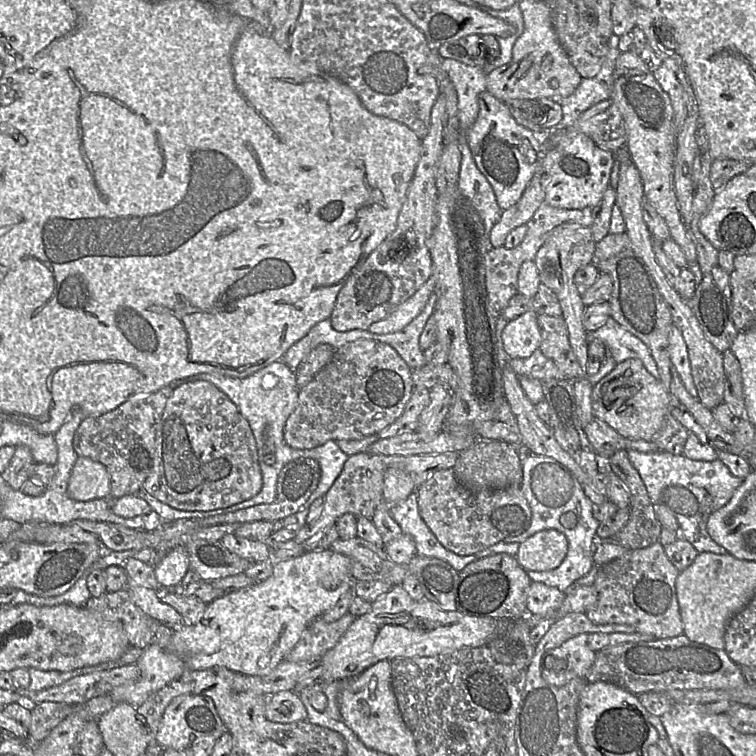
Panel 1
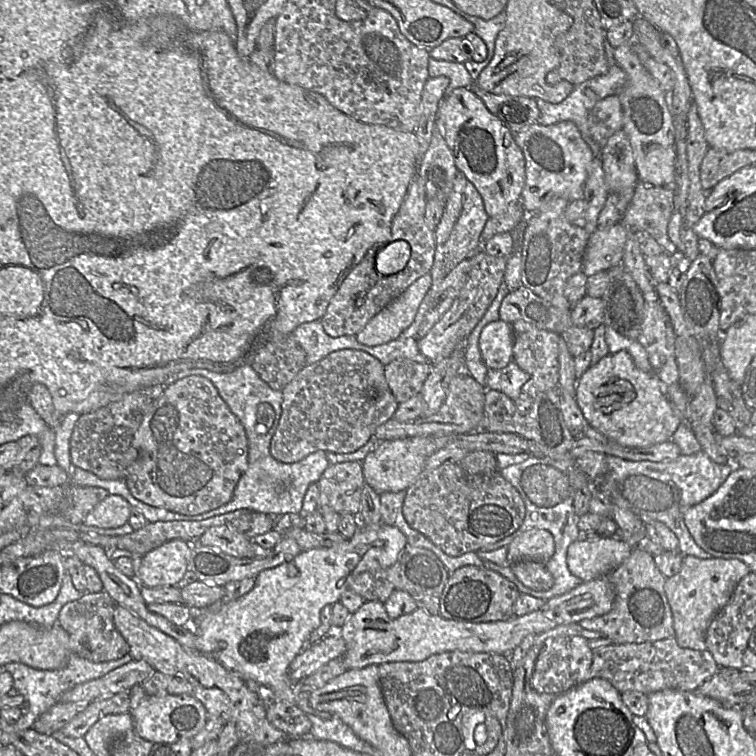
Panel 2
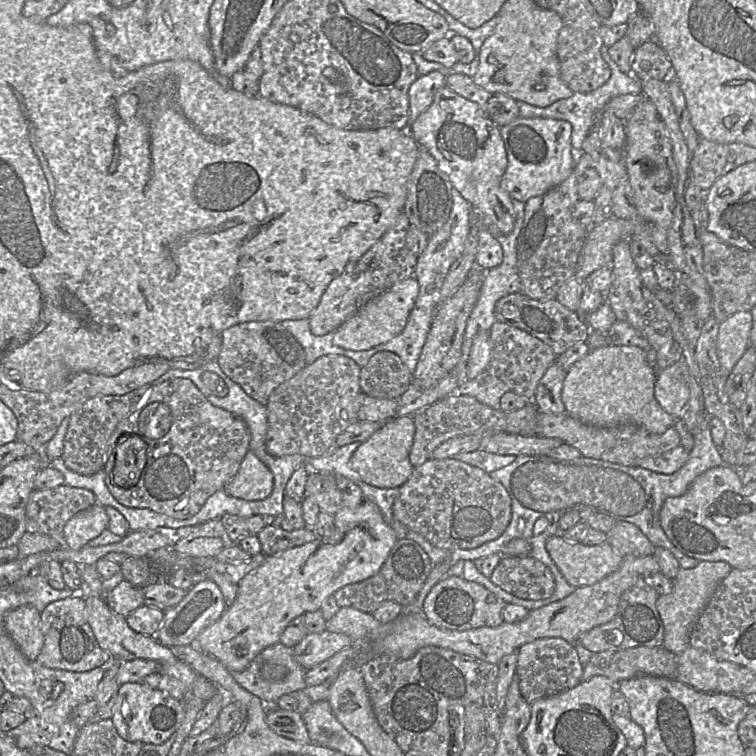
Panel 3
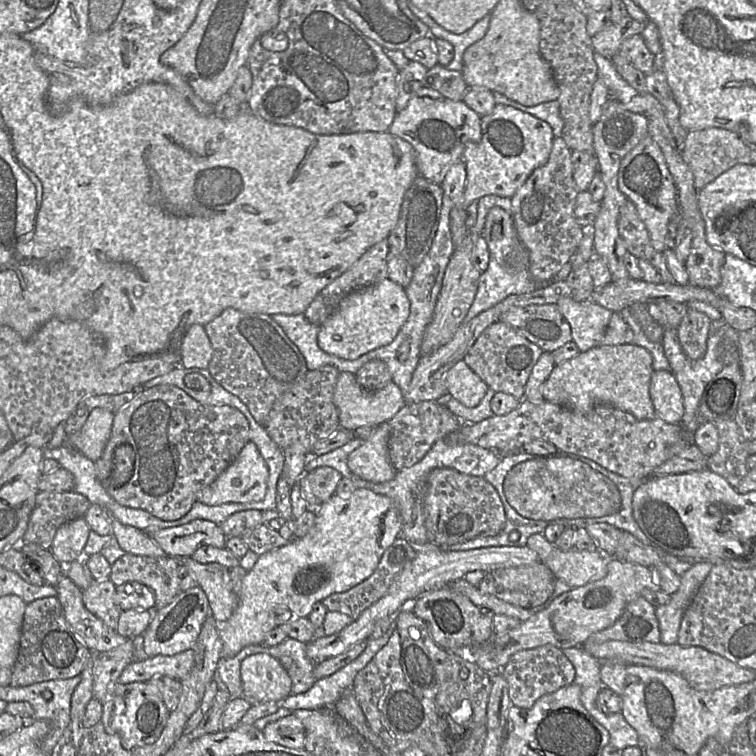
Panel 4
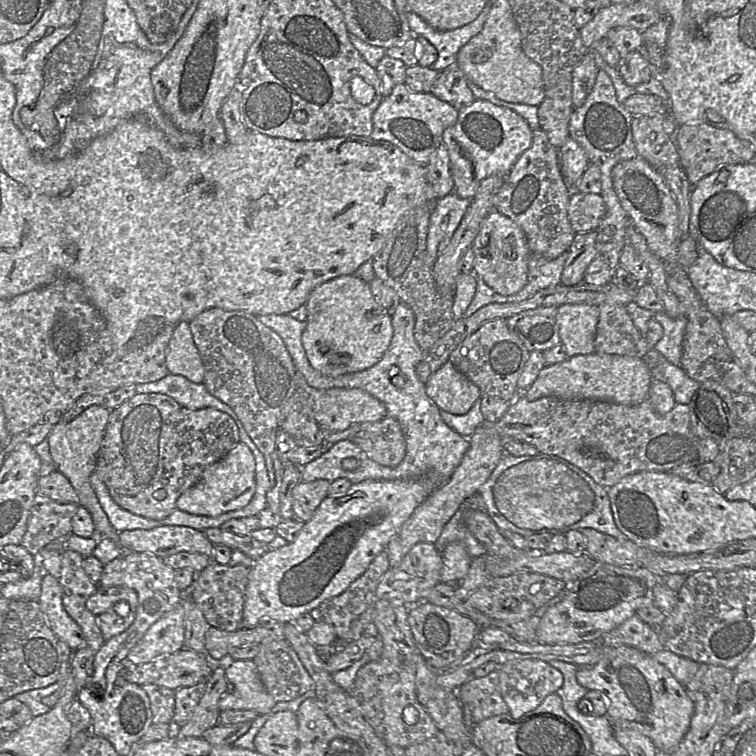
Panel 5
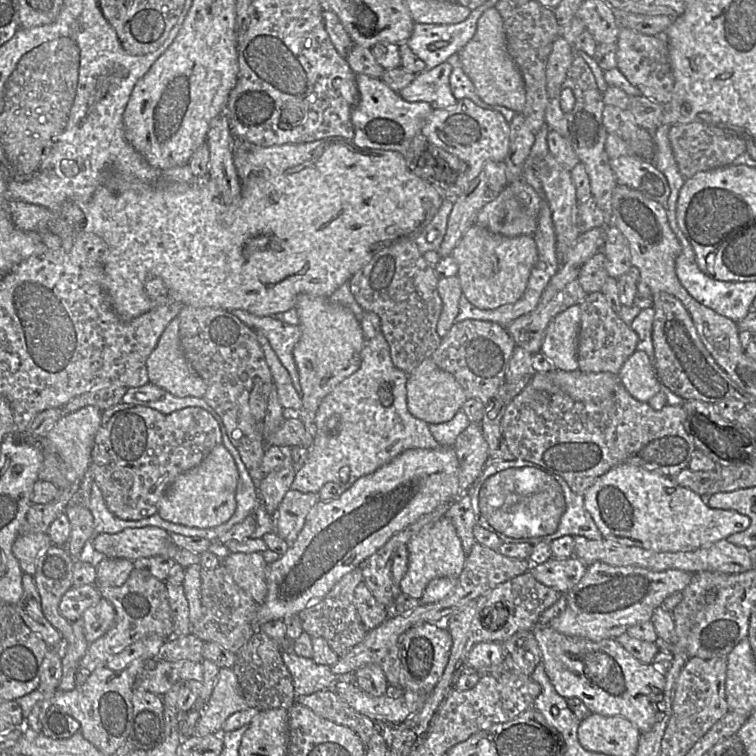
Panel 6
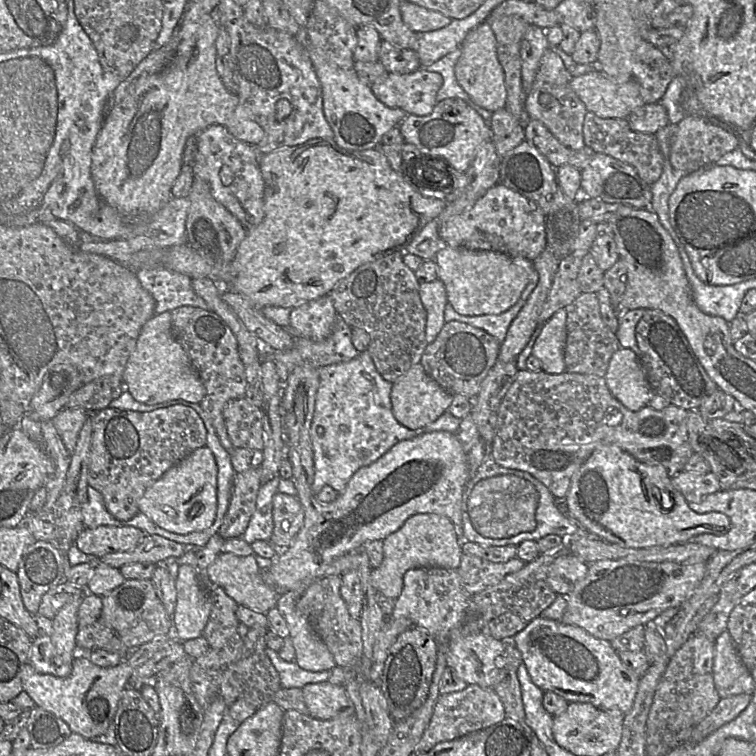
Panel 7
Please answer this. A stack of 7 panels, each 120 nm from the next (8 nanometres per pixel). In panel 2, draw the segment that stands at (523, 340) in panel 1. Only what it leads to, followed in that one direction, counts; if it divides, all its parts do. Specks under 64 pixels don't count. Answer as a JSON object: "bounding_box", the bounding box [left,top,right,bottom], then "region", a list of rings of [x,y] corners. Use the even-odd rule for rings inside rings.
{"bounding_box":[479,320,512,370],"region":[[[502,320],[488,323],[479,335],[481,358],[488,370],[505,367],[512,361],[512,326]]]}

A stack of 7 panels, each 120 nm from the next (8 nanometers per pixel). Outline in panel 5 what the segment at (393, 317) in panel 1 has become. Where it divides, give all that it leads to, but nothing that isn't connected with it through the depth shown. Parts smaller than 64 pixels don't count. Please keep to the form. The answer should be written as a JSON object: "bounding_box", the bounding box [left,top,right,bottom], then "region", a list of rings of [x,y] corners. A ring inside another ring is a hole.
{"bounding_box":[302,274,391,377],"region":[[[354,274],[315,287],[304,305],[306,328],[302,345],[311,366],[323,375],[338,377],[365,370],[379,361],[391,343],[391,314],[376,303],[370,283]]]}

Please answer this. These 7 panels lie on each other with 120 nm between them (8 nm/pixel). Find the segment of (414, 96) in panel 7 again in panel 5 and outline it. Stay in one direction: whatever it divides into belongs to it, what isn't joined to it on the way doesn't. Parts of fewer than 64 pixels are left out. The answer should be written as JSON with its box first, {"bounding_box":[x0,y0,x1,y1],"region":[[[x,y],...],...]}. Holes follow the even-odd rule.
{"bounding_box":[430,62,476,110],"region":[[[457,62],[439,72],[430,89],[430,94],[449,103],[457,110],[469,106],[476,100]]]}

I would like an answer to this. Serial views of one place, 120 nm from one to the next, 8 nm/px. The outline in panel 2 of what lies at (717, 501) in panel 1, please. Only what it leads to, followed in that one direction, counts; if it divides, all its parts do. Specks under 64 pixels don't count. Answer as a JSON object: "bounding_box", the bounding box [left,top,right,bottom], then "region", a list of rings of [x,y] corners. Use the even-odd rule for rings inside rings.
{"bounding_box":[592,450,737,559],"region":[[[701,450],[692,455],[680,455],[675,460],[664,462],[652,462],[647,460],[631,461],[613,455],[607,455],[606,461],[608,466],[606,474],[599,479],[592,480],[595,489],[604,493],[610,499],[611,503],[631,511],[645,524],[655,522],[664,523],[677,536],[678,550],[684,557],[692,555],[701,559],[715,558],[699,547],[694,541],[685,525],[684,513],[691,506],[702,502],[712,495],[724,483],[729,474],[734,469],[737,469],[736,464],[734,465],[733,458],[729,458],[728,464],[721,465],[712,461],[710,457]]]}

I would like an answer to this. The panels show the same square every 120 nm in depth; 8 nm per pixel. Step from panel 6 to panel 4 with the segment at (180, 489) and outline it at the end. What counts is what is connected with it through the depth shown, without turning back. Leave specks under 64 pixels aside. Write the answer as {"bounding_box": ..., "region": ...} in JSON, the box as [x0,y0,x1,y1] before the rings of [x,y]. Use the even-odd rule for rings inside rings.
{"bounding_box":[197,441,268,506],"region":[[[249,441],[236,459],[198,495],[197,501],[209,506],[225,503],[251,503],[261,501],[267,491],[268,467],[256,445]]]}

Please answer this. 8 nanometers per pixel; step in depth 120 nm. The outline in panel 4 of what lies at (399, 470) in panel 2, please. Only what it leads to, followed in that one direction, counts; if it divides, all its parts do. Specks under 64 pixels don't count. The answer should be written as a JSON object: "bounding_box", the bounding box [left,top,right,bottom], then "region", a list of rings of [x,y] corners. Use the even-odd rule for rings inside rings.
{"bounding_box":[347,422,397,483],"region":[[[387,422],[374,427],[372,433],[362,442],[362,445],[348,456],[347,465],[350,471],[356,476],[373,483],[384,483],[392,480],[397,470],[394,469],[389,459],[389,436],[390,426]]]}

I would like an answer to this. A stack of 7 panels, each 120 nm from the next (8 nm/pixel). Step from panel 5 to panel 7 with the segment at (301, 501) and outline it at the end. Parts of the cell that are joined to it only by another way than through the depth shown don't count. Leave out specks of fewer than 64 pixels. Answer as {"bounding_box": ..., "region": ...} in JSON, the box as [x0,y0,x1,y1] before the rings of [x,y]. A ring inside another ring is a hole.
{"bounding_box":[270,492,304,550],"region":[[[277,492],[273,498],[273,532],[270,542],[278,550],[288,548],[304,523],[304,509],[296,496]]]}

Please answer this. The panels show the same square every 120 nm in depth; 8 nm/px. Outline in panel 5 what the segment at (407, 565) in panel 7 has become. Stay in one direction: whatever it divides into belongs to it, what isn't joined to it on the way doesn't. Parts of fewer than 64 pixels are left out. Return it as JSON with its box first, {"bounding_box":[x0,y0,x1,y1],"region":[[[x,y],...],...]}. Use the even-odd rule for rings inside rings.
{"bounding_box":[441,542,471,584],"region":[[[453,542],[441,551],[443,566],[441,569],[441,583],[454,584],[461,582],[467,575],[471,556],[464,544]]]}

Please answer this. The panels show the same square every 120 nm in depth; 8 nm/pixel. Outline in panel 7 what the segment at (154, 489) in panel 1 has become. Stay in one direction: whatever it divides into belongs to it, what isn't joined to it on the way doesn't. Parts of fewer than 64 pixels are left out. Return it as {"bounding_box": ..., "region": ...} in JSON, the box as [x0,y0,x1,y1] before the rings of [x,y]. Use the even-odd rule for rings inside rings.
{"bounding_box":[88,404,206,521],"region":[[[180,404],[147,413],[107,407],[92,415],[88,486],[102,494],[106,509],[114,518],[120,521],[130,520],[139,513],[138,502],[146,489],[193,451],[205,447],[206,440],[204,421],[191,407]]]}

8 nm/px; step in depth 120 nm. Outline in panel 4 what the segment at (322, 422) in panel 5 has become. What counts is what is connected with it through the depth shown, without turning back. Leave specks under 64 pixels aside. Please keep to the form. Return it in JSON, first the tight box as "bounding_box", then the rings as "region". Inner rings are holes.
{"bounding_box":[333,372,405,431],"region":[[[341,372],[334,388],[333,402],[338,410],[340,429],[354,431],[363,427],[376,427],[389,421],[405,404],[402,390],[393,382],[386,387],[368,391],[360,386],[354,374]]]}

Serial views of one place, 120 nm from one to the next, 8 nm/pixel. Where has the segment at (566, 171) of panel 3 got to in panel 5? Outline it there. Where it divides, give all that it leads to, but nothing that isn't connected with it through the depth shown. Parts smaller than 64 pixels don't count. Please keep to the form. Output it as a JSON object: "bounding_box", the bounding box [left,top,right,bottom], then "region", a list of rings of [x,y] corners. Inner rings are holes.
{"bounding_box":[443,99,533,200],"region":[[[476,99],[469,106],[459,109],[457,122],[443,134],[443,147],[451,163],[454,193],[462,199],[472,200],[480,182],[491,175],[505,177],[519,157],[531,147],[532,140],[533,129],[523,117],[510,109],[483,99]]]}

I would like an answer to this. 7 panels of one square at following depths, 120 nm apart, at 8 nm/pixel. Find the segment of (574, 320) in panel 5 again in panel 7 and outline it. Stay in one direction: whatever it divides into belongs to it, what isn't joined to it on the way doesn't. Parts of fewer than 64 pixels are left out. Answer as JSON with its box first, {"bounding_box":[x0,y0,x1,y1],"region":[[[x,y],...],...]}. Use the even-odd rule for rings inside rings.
{"bounding_box":[531,308,567,374],"region":[[[565,308],[554,313],[545,324],[532,347],[531,355],[541,362],[541,370],[548,374],[565,371],[564,348],[567,338]]]}

